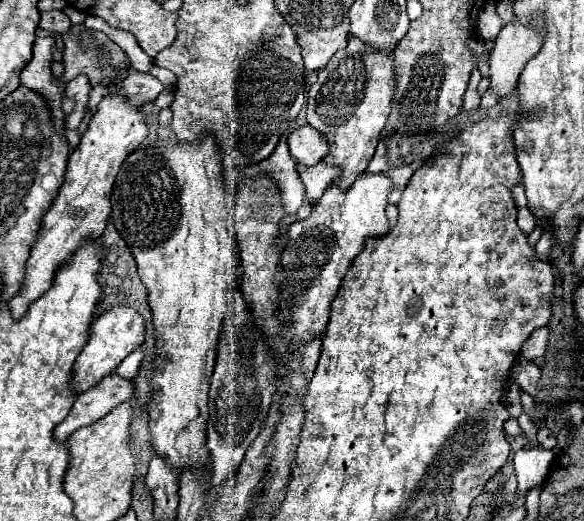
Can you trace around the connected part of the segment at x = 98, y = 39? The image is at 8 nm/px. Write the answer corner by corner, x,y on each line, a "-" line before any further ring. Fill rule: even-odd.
72,25
70,31
62,35
62,39
64,39
64,67
66,67
64,81
70,81
76,75
84,73
90,77
90,85
98,85
100,81
104,81
108,77
116,79
118,71
126,73
126,69
128,69
128,59
126,59
124,51
116,43
112,43
106,33
92,31
92,35
90,35
90,31
84,25

